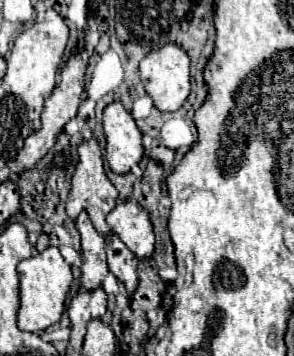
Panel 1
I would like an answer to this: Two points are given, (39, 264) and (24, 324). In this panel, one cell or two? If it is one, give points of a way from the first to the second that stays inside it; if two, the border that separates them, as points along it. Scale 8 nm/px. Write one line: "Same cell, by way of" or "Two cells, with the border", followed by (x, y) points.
Same cell, by way of (42, 309), (23, 317)

